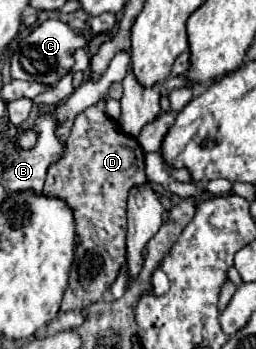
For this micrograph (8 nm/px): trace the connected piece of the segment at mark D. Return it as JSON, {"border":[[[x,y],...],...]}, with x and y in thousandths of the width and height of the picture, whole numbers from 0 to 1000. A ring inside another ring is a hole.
{"border":[[[410,289],[324,318],[324,330],[293,341],[254,444],[191,479],[168,542],[176,564],[254,576],[293,622],[293,736],[238,862],[246,891],[332,885],[395,862],[449,811],[488,759],[496,564],[520,536],[566,524],[566,438],[527,393],[480,387],[465,358],[418,335]]]}

